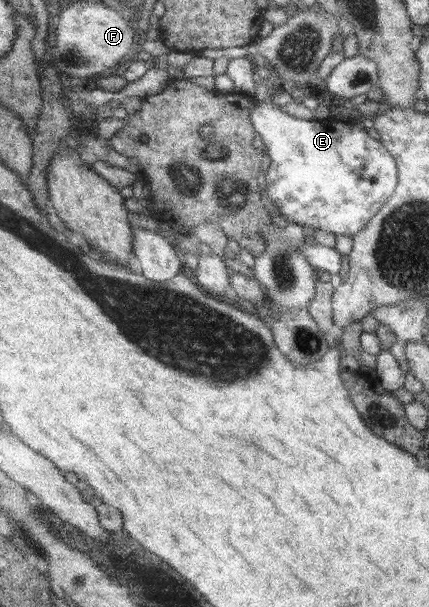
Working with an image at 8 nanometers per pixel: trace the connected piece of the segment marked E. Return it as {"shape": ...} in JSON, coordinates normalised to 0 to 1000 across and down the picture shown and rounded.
{"shape":[[[604,166],[590,171],[592,209],[615,231],[634,265],[618,285],[625,323],[676,367],[725,374],[732,381],[762,381],[783,389],[834,387],[925,310],[928,278],[921,262],[886,232],[860,226],[841,204],[818,208],[776,193],[704,196],[660,181],[632,168]]]}

